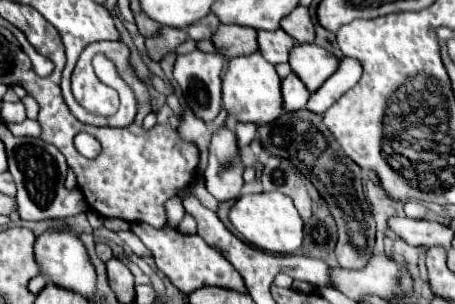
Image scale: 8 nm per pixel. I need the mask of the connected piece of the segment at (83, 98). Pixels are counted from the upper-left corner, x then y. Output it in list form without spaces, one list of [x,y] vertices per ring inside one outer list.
[[[95,43],[87,45],[73,69],[71,87],[75,99],[95,115],[113,115],[119,109],[119,95],[115,89],[99,83],[91,59],[95,55]]]

